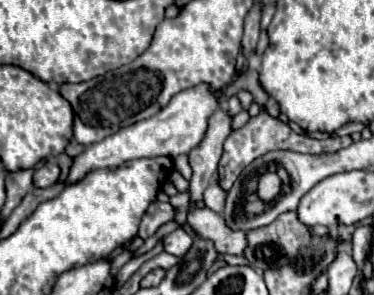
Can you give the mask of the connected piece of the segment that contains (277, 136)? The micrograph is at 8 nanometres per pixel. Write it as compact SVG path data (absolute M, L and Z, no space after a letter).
M264 110L250 118L246 126L242 126L240 130L234 130L226 142L224 142L224 154L222 154L222 160L220 160L220 168L218 168L218 174L220 174L220 186L224 190L230 190L232 184L236 182L236 178L240 176L240 172L250 164L254 162L256 158L264 156L266 152L270 150L296 150L296 152L304 152L304 154L324 154L324 152L338 152L346 146L352 144L352 138L350 136L342 136L342 138L326 138L326 140L312 140L312 138L306 138L306 136L300 136L296 134L288 124L280 122L278 118L272 118L268 116Z

